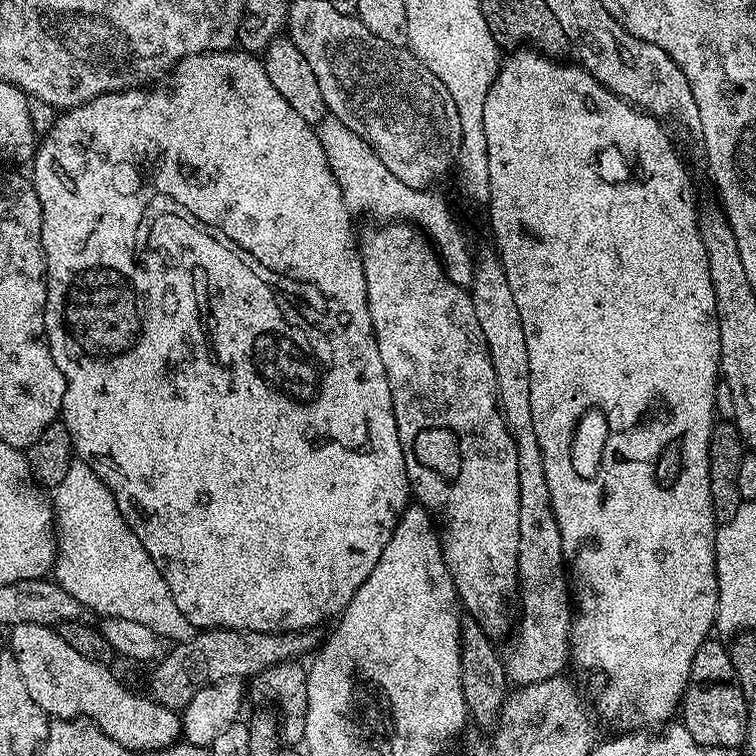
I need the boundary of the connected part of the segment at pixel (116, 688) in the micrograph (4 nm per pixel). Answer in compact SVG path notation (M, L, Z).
M14 624L11 625L12 644L10 650L18 662L18 670L22 673L22 679L26 687L34 697L34 702L42 706L42 710L50 718L57 720L79 720L81 718L93 723L102 729L114 742L118 742L123 748L129 748L133 754L140 752L152 752L162 748L168 748L171 744L181 739L181 717L173 709L158 704L151 695L139 696L131 692L118 677L111 671L107 664L90 662L90 658L82 658L78 650L72 649L66 638L62 638L55 627L47 624Z

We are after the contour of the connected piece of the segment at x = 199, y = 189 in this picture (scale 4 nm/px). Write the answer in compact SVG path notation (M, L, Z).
M225 50L225 51L223 51L223 52L203 52L203 53L202 53L202 54L198 54L198 55L197 55L197 56L188 56L188 57L186 57L186 59L185 59L185 60L182 60L182 61L180 61L180 63L179 63L179 64L177 64L177 65L175 65L175 67L173 67L173 69L172 69L172 71L171 71L171 73L170 73L170 81L171 81L171 80L172 80L172 89L170 89L170 90L169 90L169 92L167 92L167 90L166 90L166 89L164 89L164 88L156 88L156 87L160 87L160 86L141 86L141 87L138 87L138 88L126 88L126 89L124 89L124 91L122 91L122 92L107 92L107 93L106 93L106 94L102 94L102 95L101 95L101 96L99 96L99 97L98 97L98 98L94 98L94 99L93 99L93 100L91 100L91 101L90 101L90 102L86 102L86 103L85 103L85 104L81 104L81 105L80 105L80 107L78 107L78 108L69 108L69 109L67 109L67 110L64 110L64 111L61 111L61 112L60 112L60 113L59 113L59 115L57 115L57 117L56 117L56 121L55 121L55 122L54 122L54 126L53 126L53 127L52 127L52 128L51 128L51 129L50 129L50 130L49 130L49 132L45 132L45 133L43 133L43 136L42 136L42 139L41 139L41 140L40 140L40 141L39 141L39 144L38 144L38 147L37 147L37 150L36 150L36 155L35 155L35 156L33 156L33 157L32 157L32 159L31 159L31 161L30 161L30 169L31 169L31 168L32 168L32 172L31 172L31 171L30 171L30 179L31 179L31 181L32 181L32 185L33 185L33 186L34 186L34 190L35 190L35 191L36 191L36 193L37 193L37 194L38 194L38 202L39 202L39 203L40 203L40 205L41 205L41 206L42 206L42 250L43 250L43 251L44 251L44 279L45 279L45 280L47 280L47 281L48 281L48 285L47 285L47 286L46 286L46 306L45 306L45 307L44 307L44 335L45 335L45 337L46 337L46 339L47 339L47 341L48 341L48 348L49 348L49 350L51 350L51 351L52 351L52 357L53 357L53 358L54 358L54 362L55 362L55 363L56 363L56 365L57 365L57 366L58 366L58 370L62 370L62 374L63 374L63 375L64 375L64 381L65 381L65 382L66 382L66 394L65 394L65 395L64 395L64 397L63 397L63 398L62 398L62 406L61 406L61 407L60 407L60 416L61 416L61 417L62 417L62 423L63 423L63 424L64 424L64 425L65 425L65 426L66 426L66 430L70 430L70 438L71 438L71 439L72 439L72 447L73 447L73 449L74 449L74 452L75 452L75 455L76 455L76 456L77 456L77 457L79 457L79 459L80 459L80 460L81 460L81 461L83 461L83 463L86 463L86 464L88 464L88 465L89 465L89 466L90 466L90 467L92 467L92 468L93 468L93 469L94 469L94 470L95 470L95 472L96 472L96 473L97 473L97 474L98 474L98 478L102 478L102 482L103 482L103 483L104 483L104 484L105 484L105 485L106 485L106 487L108 487L108 489L109 489L109 490L110 490L110 491L111 491L111 492L112 492L112 493L113 493L113 494L114 494L114 498L115 498L115 499L116 499L116 505L117 505L117 506L118 506L118 510L119 510L119 511L120 511L120 513L121 513L121 514L122 514L122 515L124 515L124 520L125 520L125 522L127 522L127 524L128 524L128 525L129 525L129 526L130 526L130 530L131 530L131 531L132 531L132 532L133 532L133 533L134 533L134 534L135 534L135 535L136 535L136 537L137 537L137 538L138 538L138 542L142 542L142 546L143 546L143 547L144 547L144 549L145 549L145 550L146 550L146 554L150 554L150 558L151 558L151 559L152 559L152 560L153 560L153 562L154 562L154 563L155 563L155 564L156 564L156 565L157 565L157 566L158 566L158 570L159 570L159 571L160 571L160 573L161 573L161 574L162 574L162 578L166 578L166 586L170 586L170 594L171 594L171 595L172 595L172 597L173 597L173 598L174 598L174 603L175 603L175 604L177 604L177 606L178 606L178 610L182 610L182 614L186 614L186 618L187 618L187 619L188 619L188 621L189 621L189 622L191 622L191 624L192 624L192 625L194 625L194 627L196 627L196 629L197 629L197 630L207 630L207 629L210 629L210 628L233 628L233 629L234 629L234 630L238 630L238 631L239 631L239 632L306 632L306 631L309 631L309 630L314 630L314 629L317 629L317 628L318 628L318 627L319 627L319 626L320 626L320 625L318 625L318 624L320 624L320 623L322 623L322 622L323 622L323 620L328 620L328 619L330 619L330 620L329 620L329 621L331 621L331 620L332 620L332 619L333 619L333 618L336 618L336 617L339 617L339 615L340 615L340 613L341 613L341 612L343 612L343 610L344 610L344 607L346 607L346 606L347 606L347 604L348 604L348 603L349 603L349 602L350 602L350 598L354 598L354 594L355 594L355 593L356 593L356 591L357 591L357 590L358 590L358 586L362 586L362 582L366 582L366 578L370 578L370 570L374 570L374 566L378 566L378 558L382 558L382 550L386 550L386 542L390 542L390 534L394 534L394 526L395 526L395 525L396 525L396 524L397 524L397 522L398 522L398 521L400 521L400 515L401 515L401 514L402 514L402 513L403 513L403 512L404 512L404 510L405 510L405 508L407 508L407 507L408 507L408 505L409 505L409 503L410 503L410 485L409 485L409 483L408 483L408 475L407 475L407 474L406 474L406 462L405 462L405 461L404 461L404 455L403 455L403 454L402 454L402 446L401 446L401 445L400 445L400 439L399 439L399 438L398 438L398 426L397 426L397 425L396 425L396 419L395 419L395 418L394 418L394 410L393 410L393 409L392 409L392 399L391 399L391 398L390 398L390 382L389 382L389 381L388 381L388 379L387 379L387 378L386 378L386 366L382 366L382 354L378 354L378 346L377 346L377 345L376 345L376 335L375 335L375 334L374 334L374 326L373 326L373 325L372 325L372 319L371 319L371 318L370 318L370 310L369 310L369 309L368 309L368 291L367 291L367 290L366 290L366 278L365 278L365 277L364 277L364 271L363 271L363 270L362 270L362 258L361 258L361 257L360 257L360 246L359 246L359 243L358 243L358 232L357 232L357 236L356 236L356 232L355 232L355 230L354 230L354 229L352 229L352 223L354 223L354 217L353 217L353 215L352 215L352 213L351 213L351 212L349 212L349 210L348 210L348 207L347 207L347 206L345 206L345 205L344 205L344 199L343 199L343 198L342 198L342 190L341 190L341 189L340 189L340 187L339 187L339 186L338 186L338 182L337 182L337 181L336 181L336 179L335 179L335 178L334 178L334 174L333 174L333 173L332 173L332 171L331 171L331 170L330 170L330 162L329 162L329 161L328 161L328 159L327 159L327 158L326 158L326 150L322 150L322 142L321 142L321 141L320 141L320 134L319 134L319 131L317 131L317 129L316 129L316 128L315 128L315 127L313 127L313 125L311 125L311 124L308 124L308 123L307 123L307 122L305 122L305 121L304 121L304 119L303 119L303 118L302 118L302 114L298 114L298 110L294 110L294 106L290 106L290 102L286 102L286 98L282 98L282 94L278 94L278 90L274 90L274 82L270 82L270 78L269 78L269 77L268 77L268 75L267 75L267 74L266 74L266 70L265 70L265 69L264 69L264 61L263 61L263 59L261 59L261 57L260 57L260 56L259 56L259 55L256 55L256 54L253 54L253 53L250 53L250 52L245 52L245 51L243 51L243 50Z

